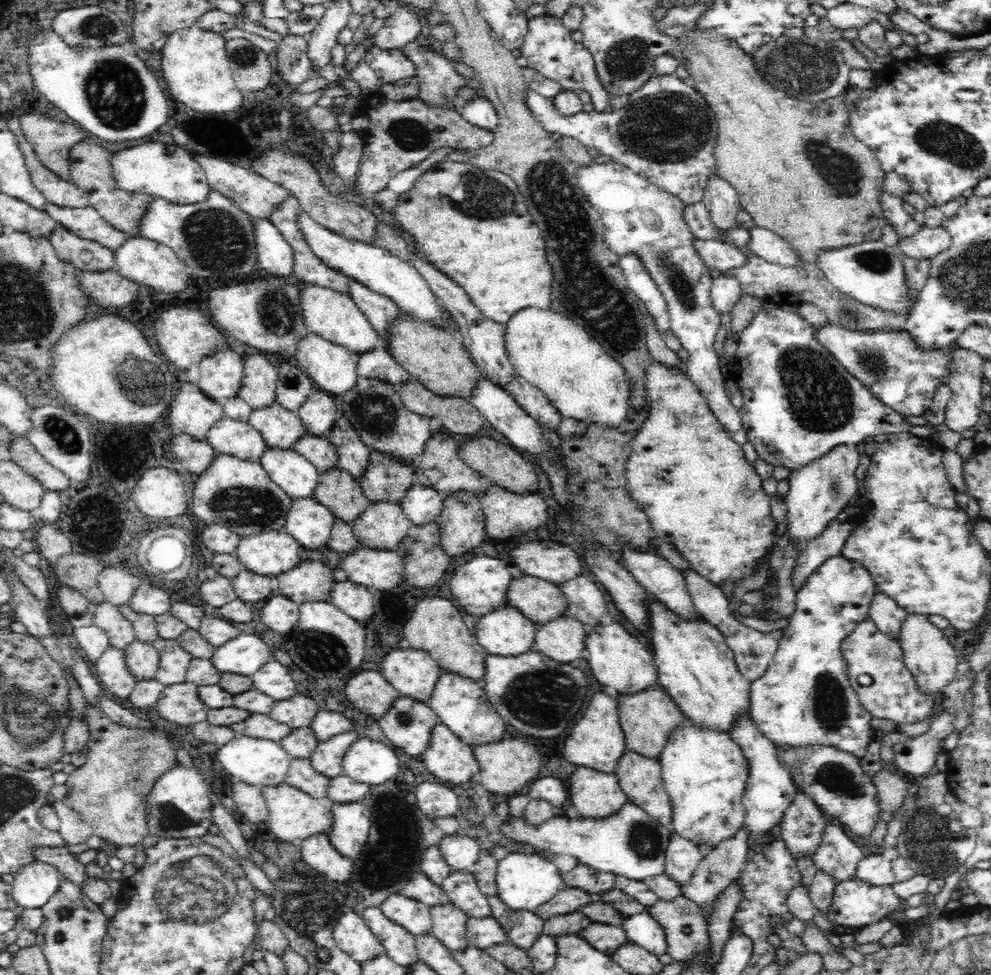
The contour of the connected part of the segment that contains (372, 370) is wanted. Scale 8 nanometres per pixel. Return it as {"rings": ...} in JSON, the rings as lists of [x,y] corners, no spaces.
{"rings":[[[371,349],[370,352],[358,354],[357,375],[374,377],[394,384],[404,384],[411,379],[411,374],[385,349]]]}

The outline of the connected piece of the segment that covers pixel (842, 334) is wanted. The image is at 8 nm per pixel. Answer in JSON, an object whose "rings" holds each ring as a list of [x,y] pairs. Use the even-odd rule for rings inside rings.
{"rings":[[[834,323],[817,328],[816,337],[878,400],[904,417],[924,416],[925,410],[932,404],[935,390],[940,384],[946,384],[952,347],[927,351],[916,346],[910,334],[902,329],[851,331]]]}

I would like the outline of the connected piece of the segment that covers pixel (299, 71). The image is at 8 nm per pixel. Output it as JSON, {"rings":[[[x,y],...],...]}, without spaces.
{"rings":[[[288,34],[277,45],[278,70],[275,75],[296,86],[307,80],[312,70],[308,59],[308,36]]]}

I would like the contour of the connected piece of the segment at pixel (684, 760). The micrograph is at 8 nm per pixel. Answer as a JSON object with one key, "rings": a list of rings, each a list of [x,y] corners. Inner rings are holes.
{"rings":[[[684,717],[682,724],[667,737],[659,761],[663,788],[673,804],[669,826],[673,832],[699,846],[715,847],[742,828],[746,812],[742,797],[748,782],[749,764],[729,734],[701,728]]]}

